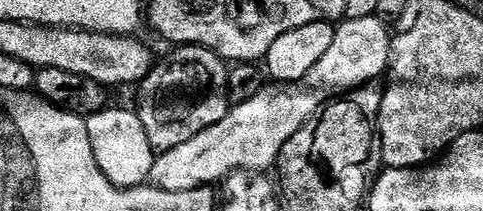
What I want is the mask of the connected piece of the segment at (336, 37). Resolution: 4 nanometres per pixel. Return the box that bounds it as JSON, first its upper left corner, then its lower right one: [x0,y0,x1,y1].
[149,17,393,192]

